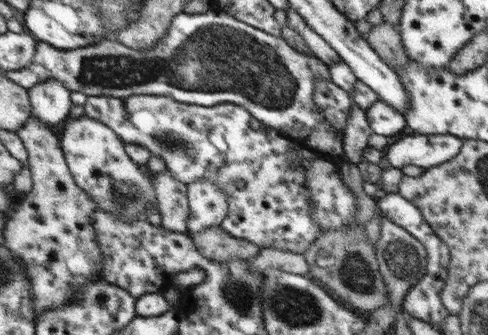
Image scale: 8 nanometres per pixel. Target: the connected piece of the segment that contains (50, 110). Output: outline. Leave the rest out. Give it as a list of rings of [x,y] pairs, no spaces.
[[[54,78],[36,85],[30,91],[34,113],[50,125],[69,120],[75,107],[72,92],[67,85]]]

